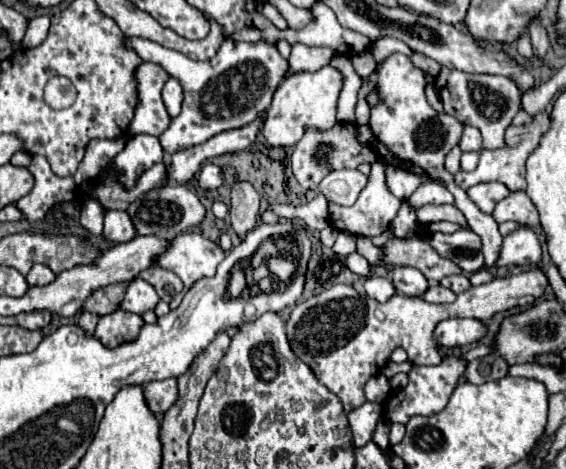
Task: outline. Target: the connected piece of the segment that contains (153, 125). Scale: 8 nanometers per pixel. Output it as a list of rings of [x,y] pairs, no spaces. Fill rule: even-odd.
[[[144,62],[136,70],[136,80],[138,80],[138,106],[134,112],[134,120],[130,124],[130,134],[152,134],[160,136],[168,124],[170,116],[164,108],[162,102],[162,86],[168,80],[168,72],[160,68],[158,64]]]

